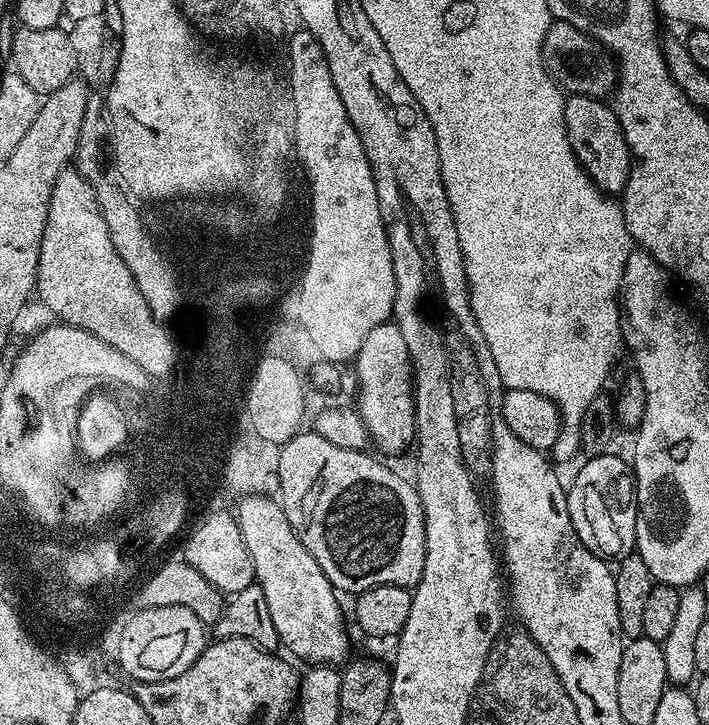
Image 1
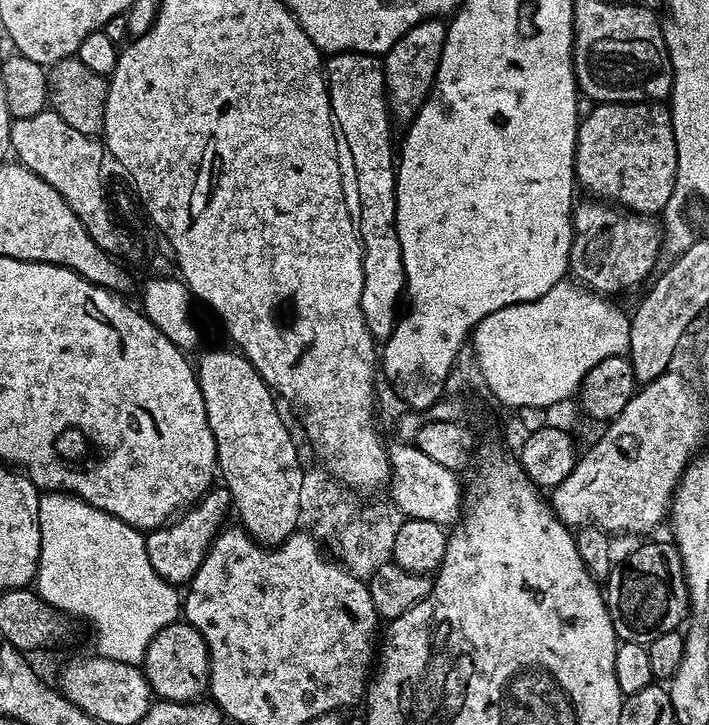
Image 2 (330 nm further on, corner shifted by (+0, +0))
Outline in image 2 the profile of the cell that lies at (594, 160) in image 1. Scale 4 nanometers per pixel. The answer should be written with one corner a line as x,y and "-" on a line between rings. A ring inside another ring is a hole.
645,102
643,104
602,104
597,103
592,113
585,115
580,122
578,138
576,139
576,179
581,189
585,188
585,193
599,198
609,204
617,205
630,212
639,212
641,216
655,217
663,213
668,207
672,191
676,185
676,167
678,166
678,150
674,142
674,126
672,125
672,113
669,105
664,102

